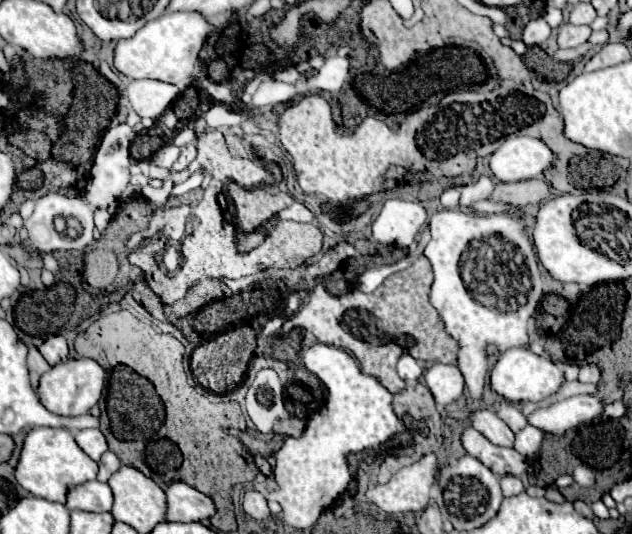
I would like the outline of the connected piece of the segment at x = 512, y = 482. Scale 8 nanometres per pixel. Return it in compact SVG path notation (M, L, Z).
M501 476L501 490L503 490L503 496L517 496L525 488L517 476Z

